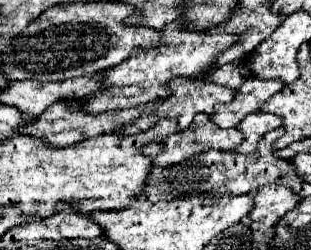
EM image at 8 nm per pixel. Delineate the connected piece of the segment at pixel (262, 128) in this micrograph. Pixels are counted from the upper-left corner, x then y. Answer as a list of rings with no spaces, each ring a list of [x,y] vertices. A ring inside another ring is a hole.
[[[252,113],[248,115],[248,119],[242,119],[238,129],[244,133],[244,143],[240,147],[236,147],[236,153],[252,153],[256,151],[260,139],[270,131],[282,127],[282,117],[274,115],[274,113]]]

